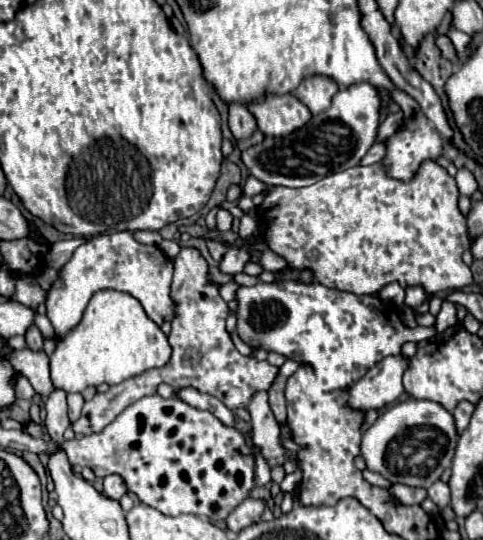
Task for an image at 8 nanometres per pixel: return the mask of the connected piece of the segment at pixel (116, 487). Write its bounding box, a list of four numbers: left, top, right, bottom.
[103,474,127,500]

